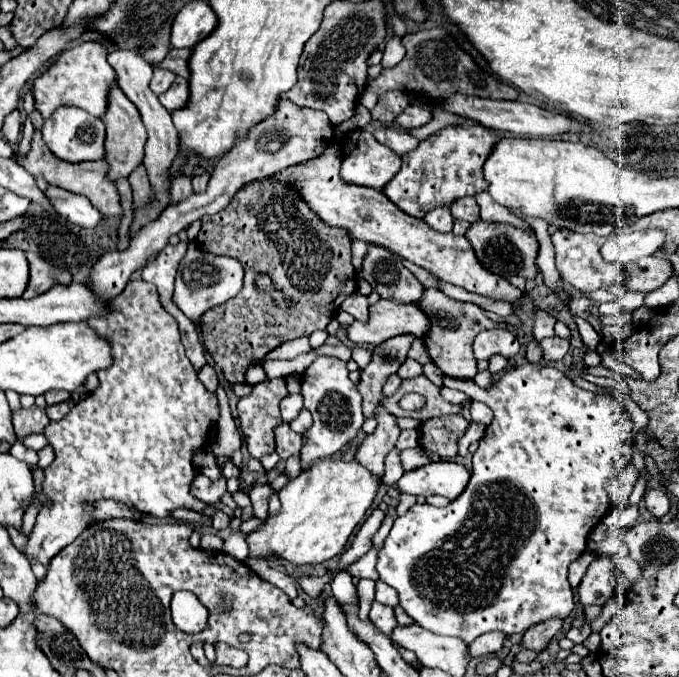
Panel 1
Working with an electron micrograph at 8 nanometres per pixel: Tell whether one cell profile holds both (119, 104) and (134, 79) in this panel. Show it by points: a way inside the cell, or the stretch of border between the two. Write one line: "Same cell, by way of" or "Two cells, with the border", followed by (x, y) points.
Two cells, with the border (117, 86), (127, 96), (127, 99), (137, 107), (147, 130), (148, 139), (144, 148), (143, 164)

